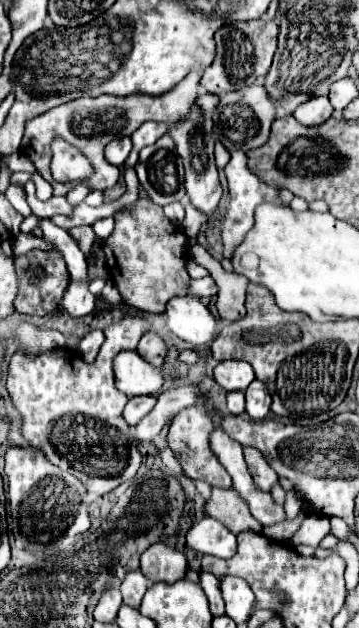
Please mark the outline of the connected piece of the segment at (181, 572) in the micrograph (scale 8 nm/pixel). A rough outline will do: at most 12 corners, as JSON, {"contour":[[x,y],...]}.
{"contour":[[167,544],[143,552],[141,572],[151,582],[185,578],[187,558]]}

